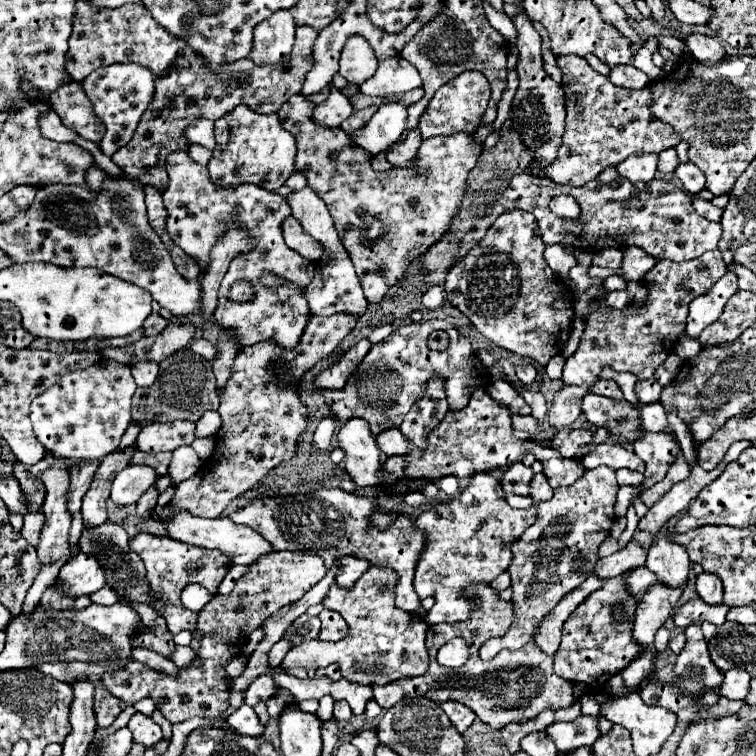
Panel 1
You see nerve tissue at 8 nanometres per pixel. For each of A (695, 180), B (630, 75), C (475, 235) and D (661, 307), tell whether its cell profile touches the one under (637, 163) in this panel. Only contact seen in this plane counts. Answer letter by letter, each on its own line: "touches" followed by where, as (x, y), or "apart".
A: apart
B: apart
C: touches (633, 181)
D: apart

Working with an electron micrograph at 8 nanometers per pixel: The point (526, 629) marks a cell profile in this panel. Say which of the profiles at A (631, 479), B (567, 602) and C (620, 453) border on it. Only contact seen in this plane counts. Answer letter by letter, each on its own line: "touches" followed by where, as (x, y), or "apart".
A: touches (616, 479)
B: touches (556, 604)
C: touches (602, 465)

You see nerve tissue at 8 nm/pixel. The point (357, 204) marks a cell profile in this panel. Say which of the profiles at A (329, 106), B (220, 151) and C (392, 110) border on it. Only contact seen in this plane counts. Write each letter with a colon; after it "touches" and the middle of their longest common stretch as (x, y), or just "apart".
A: touches (317, 123)
B: touches (289, 134)
C: touches (359, 147)

